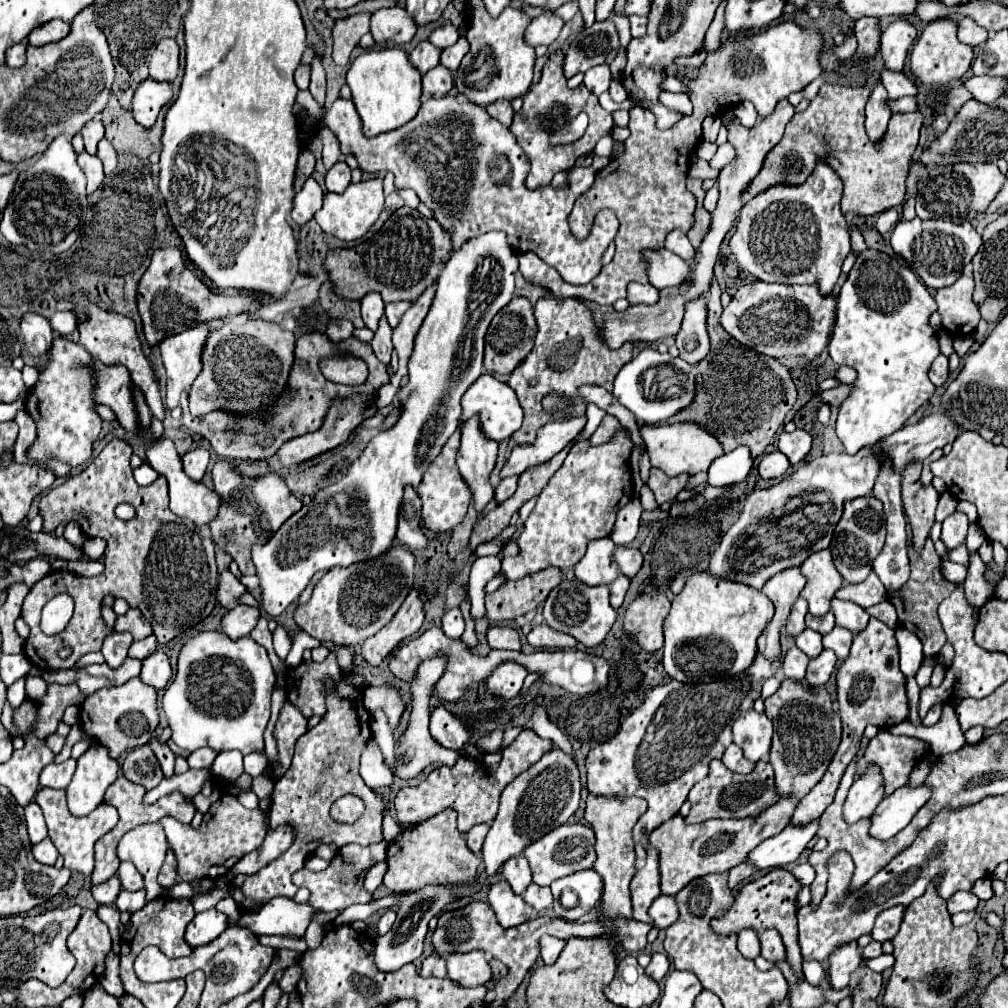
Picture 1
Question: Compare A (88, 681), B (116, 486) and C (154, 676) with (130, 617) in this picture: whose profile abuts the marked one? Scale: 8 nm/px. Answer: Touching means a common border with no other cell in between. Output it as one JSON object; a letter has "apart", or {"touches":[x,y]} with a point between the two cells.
{"A":"apart","B":{"touches":[144,618]},"C":"apart"}

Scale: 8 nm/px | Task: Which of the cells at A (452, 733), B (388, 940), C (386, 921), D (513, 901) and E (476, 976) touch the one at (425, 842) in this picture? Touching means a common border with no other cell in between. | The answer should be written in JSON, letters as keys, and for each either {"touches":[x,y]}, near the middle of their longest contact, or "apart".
{"A":"apart","B":{"touches":[422,887]},"C":"apart","D":"apart","E":"apart"}

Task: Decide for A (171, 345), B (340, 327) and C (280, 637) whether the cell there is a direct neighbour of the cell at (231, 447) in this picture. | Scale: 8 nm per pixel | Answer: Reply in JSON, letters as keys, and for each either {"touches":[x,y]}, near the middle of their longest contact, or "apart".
{"A":{"touches":[180,397]},"B":{"touches":[337,342]},"C":"apart"}

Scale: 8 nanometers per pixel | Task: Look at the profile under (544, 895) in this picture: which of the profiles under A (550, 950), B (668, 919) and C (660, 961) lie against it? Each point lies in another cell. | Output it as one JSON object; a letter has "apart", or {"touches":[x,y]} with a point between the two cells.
{"A":"apart","B":"apart","C":"apart"}

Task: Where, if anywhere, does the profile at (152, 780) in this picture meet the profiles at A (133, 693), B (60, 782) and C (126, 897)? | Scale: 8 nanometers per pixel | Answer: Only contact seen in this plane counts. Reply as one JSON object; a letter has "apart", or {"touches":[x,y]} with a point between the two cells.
{"A":{"touches":[136,747]},"B":"apart","C":"apart"}

